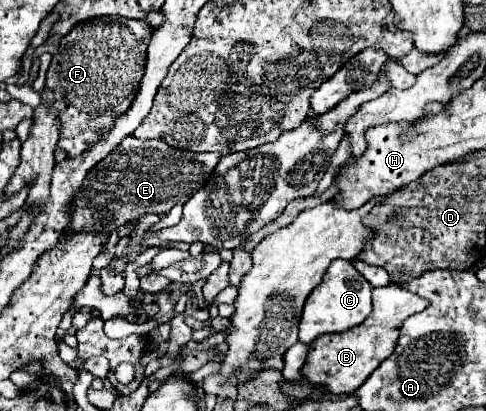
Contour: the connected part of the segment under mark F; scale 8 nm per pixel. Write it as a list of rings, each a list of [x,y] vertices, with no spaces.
[[[95,18],[77,24],[69,34],[61,38],[59,52],[53,56],[47,70],[47,88],[53,90],[55,108],[59,112],[59,146],[67,150],[67,156],[79,156],[97,142],[97,130],[109,130],[113,120],[121,116],[137,94],[141,76],[145,72],[145,52],[151,40],[151,26],[145,20],[131,18]]]

